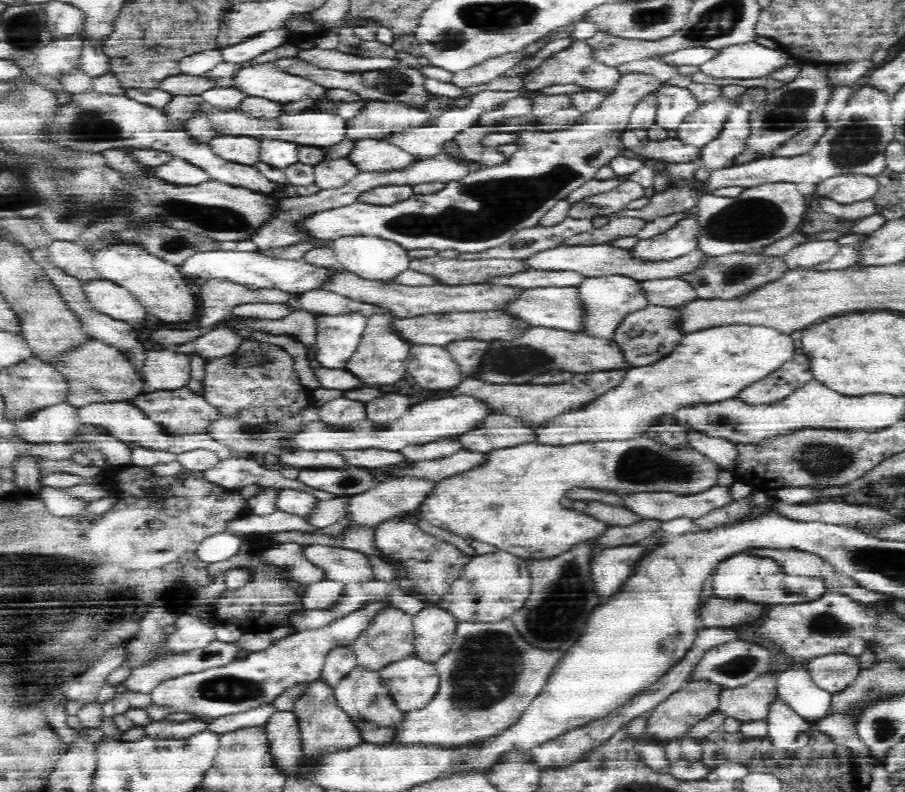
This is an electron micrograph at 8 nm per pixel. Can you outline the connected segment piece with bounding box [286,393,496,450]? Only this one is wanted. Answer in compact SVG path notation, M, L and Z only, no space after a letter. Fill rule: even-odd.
M470 393L450 394L436 400L426 400L422 404L412 406L400 420L392 422L386 430L334 430L320 422L308 426L306 432L289 438L287 444L302 444L301 448L322 448L322 450L336 450L336 448L384 448L384 450L400 450L410 444L424 444L434 440L454 440L460 434L472 432L480 428L480 424L494 416L494 408L484 398Z

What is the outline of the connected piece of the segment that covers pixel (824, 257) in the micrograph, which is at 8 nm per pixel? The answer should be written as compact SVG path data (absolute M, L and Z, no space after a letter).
M846 239L814 240L791 248L788 254L788 267L808 268L832 260L842 247L846 246Z

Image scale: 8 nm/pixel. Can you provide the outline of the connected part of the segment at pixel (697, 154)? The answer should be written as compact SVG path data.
M670 138L661 143L650 141L643 147L647 157L667 160L670 163L695 163L703 155L703 147L688 144L678 138Z

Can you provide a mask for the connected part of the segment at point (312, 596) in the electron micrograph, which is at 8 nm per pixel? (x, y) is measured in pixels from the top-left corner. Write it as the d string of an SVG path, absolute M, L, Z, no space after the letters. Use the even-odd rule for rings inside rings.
M324 579L310 583L303 598L308 609L326 610L337 607L344 595L345 584L336 580Z

